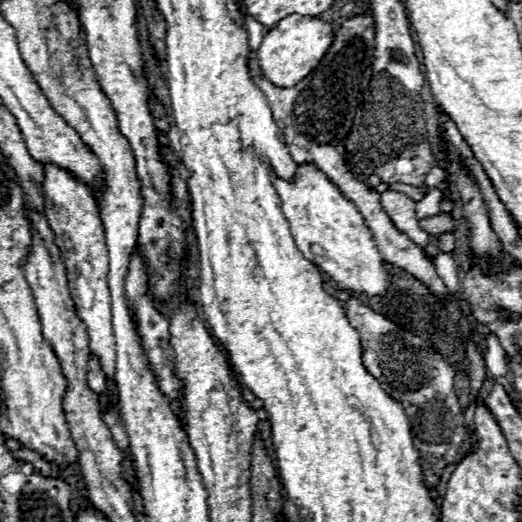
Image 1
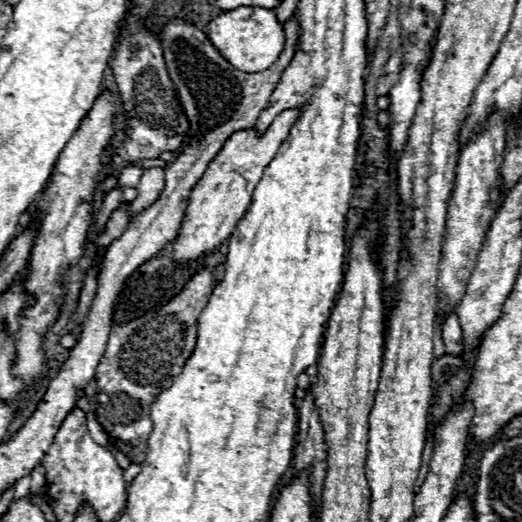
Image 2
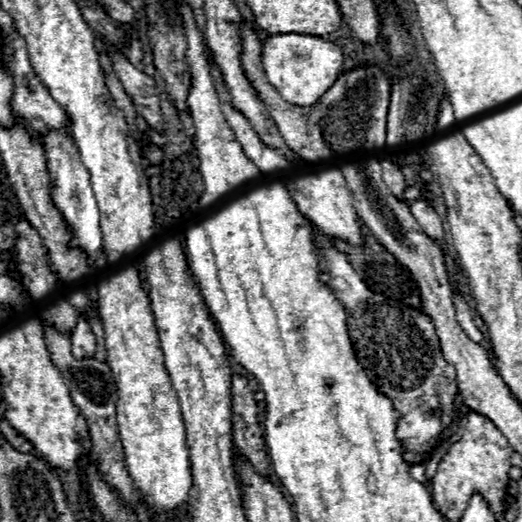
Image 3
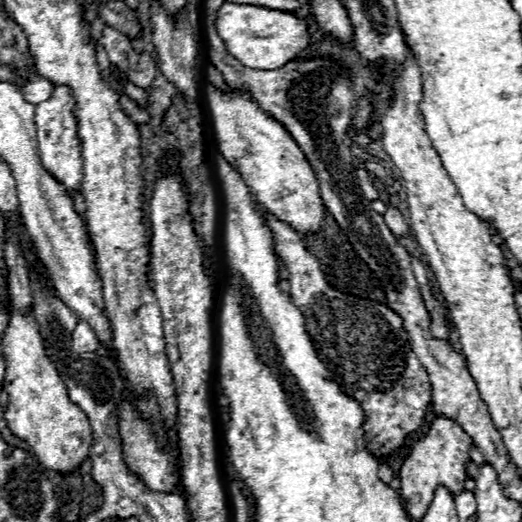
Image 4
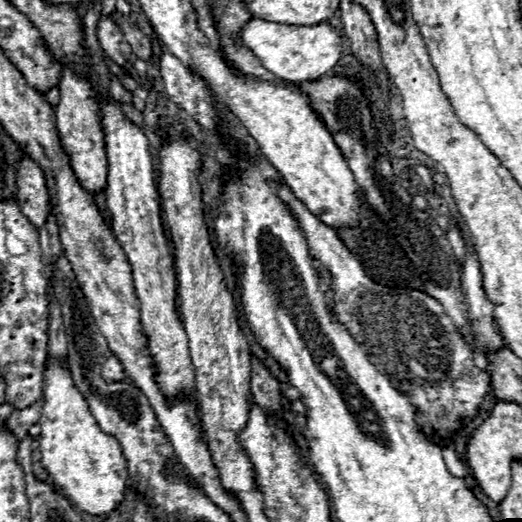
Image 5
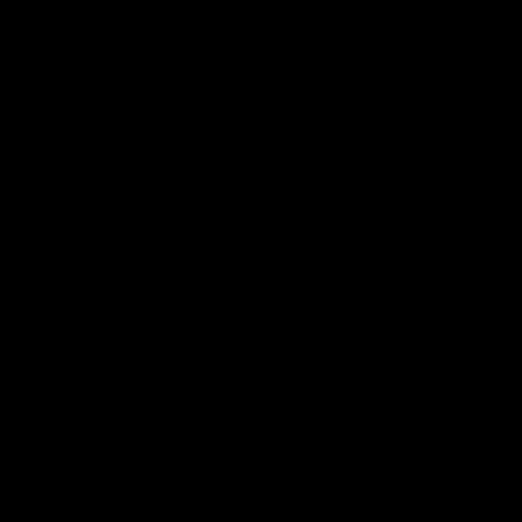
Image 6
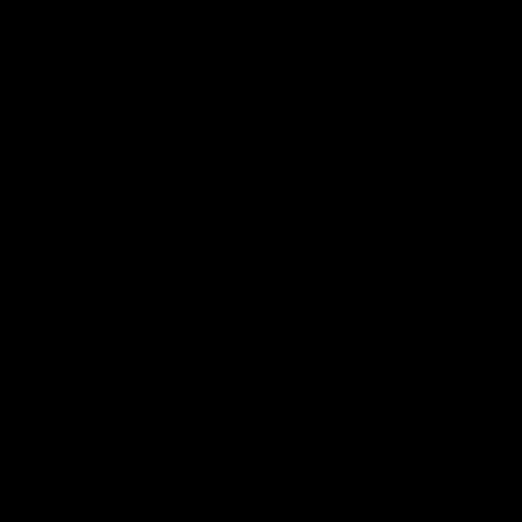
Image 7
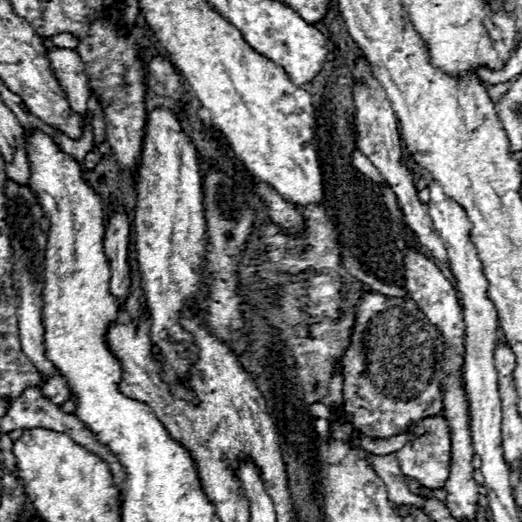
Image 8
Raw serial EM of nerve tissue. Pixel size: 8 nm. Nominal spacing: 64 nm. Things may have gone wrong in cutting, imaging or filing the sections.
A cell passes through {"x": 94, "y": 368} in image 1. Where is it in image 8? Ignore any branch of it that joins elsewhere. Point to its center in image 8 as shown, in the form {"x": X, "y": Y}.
{"x": 56, "y": 390}

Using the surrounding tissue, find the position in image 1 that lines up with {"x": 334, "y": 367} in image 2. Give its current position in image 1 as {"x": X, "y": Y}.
{"x": 222, "y": 392}

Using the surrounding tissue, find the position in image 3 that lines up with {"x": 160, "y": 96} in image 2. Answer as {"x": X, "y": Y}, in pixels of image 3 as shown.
{"x": 398, "y": 128}

